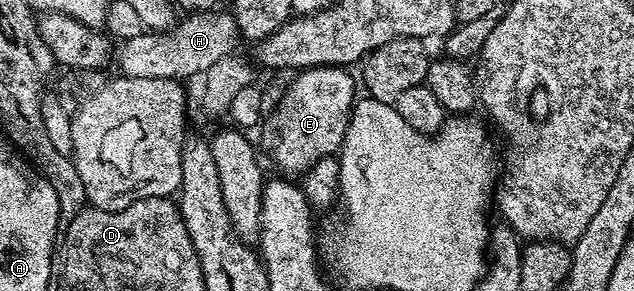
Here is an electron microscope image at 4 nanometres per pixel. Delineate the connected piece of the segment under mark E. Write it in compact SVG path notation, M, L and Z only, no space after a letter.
M337 65L301 70L283 91L278 106L265 114L260 125L261 148L264 153L266 148L267 155L287 173L283 173L287 178L301 178L317 161L341 150L356 100L354 81L346 73Z

